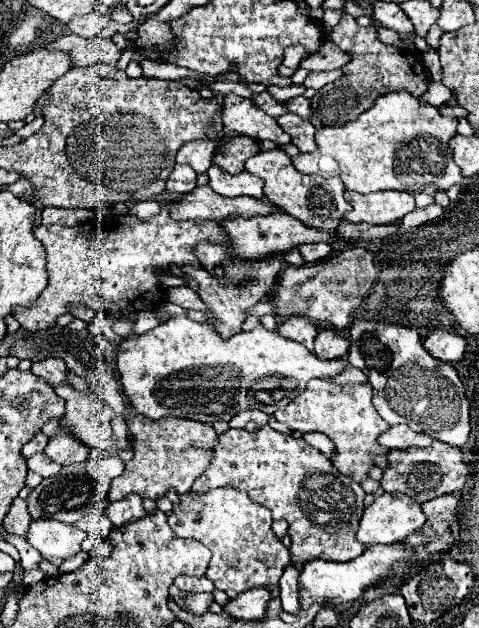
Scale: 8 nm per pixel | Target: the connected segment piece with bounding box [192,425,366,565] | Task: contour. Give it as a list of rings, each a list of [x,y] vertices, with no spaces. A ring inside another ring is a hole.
[[[260,427],[258,433],[248,433],[244,429],[230,429],[218,437],[218,445],[214,449],[214,459],[210,467],[194,481],[192,491],[194,493],[206,493],[214,487],[226,487],[232,485],[240,491],[246,491],[252,501],[262,503],[272,511],[274,519],[286,519],[288,521],[288,535],[292,539],[290,553],[292,553],[292,565],[308,563],[312,559],[326,559],[336,563],[346,563],[364,553],[364,545],[356,539],[356,527],[360,525],[362,515],[362,501],[366,497],[360,483],[348,479],[342,475],[330,459],[318,451],[316,447],[308,445],[304,439],[298,439],[294,435],[282,435],[274,429]]]

